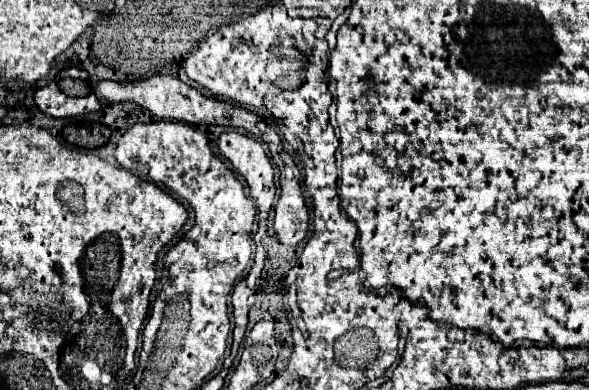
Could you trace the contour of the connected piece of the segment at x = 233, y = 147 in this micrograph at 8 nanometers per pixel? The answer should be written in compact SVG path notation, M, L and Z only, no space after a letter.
M227 130L217 138L219 154L225 156L233 168L245 178L251 196L255 198L259 216L269 213L275 198L273 168L263 144L251 136Z

